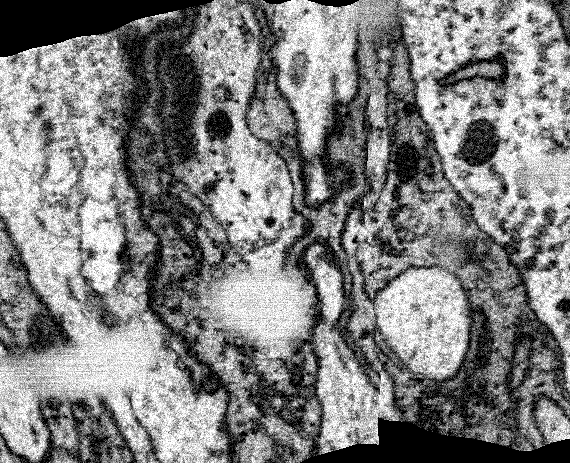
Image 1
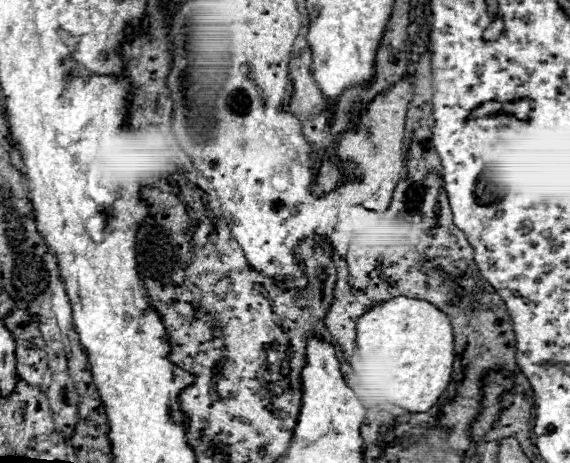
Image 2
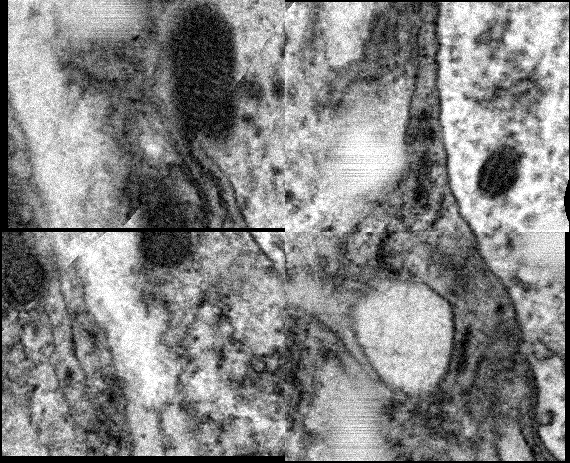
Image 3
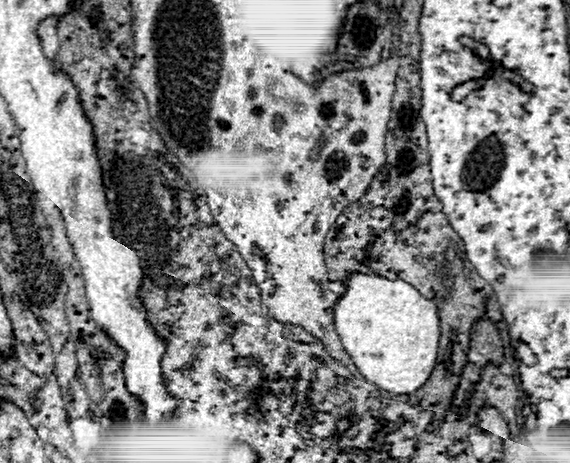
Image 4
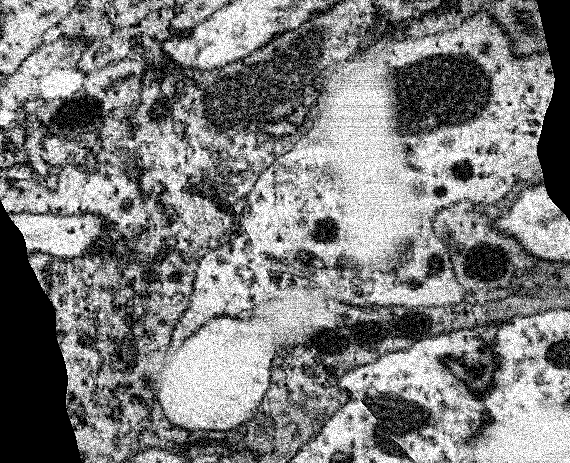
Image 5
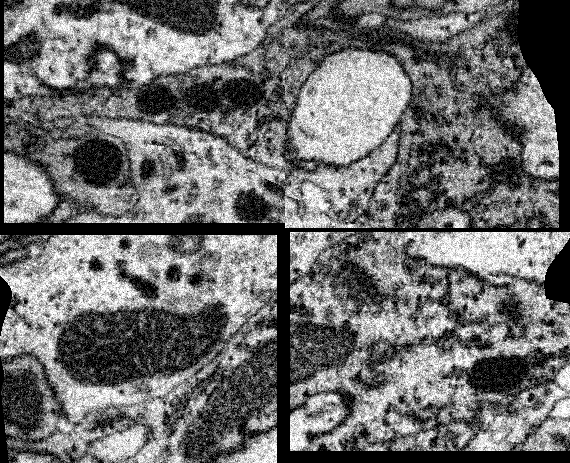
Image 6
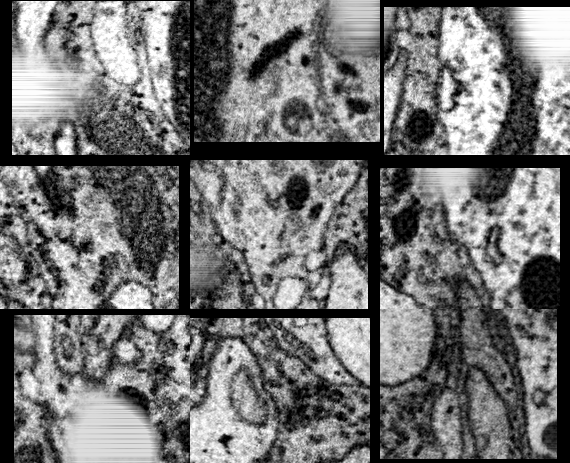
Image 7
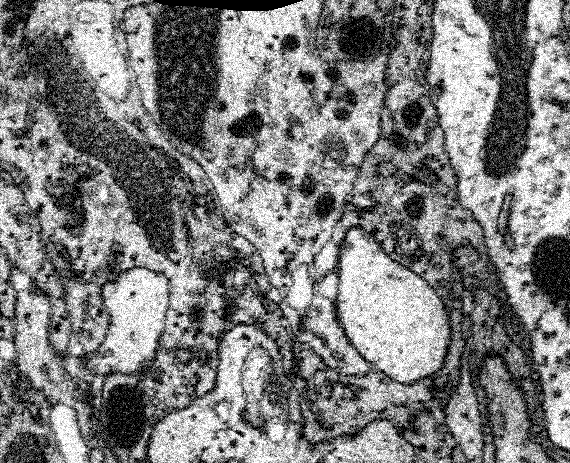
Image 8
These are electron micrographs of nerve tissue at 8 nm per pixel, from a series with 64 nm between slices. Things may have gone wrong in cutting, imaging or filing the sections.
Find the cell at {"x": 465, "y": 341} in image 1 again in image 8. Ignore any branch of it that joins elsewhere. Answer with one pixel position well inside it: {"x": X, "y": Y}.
{"x": 393, "y": 317}

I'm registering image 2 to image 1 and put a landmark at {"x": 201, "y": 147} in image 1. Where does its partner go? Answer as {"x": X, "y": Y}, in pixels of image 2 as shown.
{"x": 217, "y": 120}

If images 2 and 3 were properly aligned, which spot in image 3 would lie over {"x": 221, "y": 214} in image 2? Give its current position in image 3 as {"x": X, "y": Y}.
{"x": 235, "y": 201}

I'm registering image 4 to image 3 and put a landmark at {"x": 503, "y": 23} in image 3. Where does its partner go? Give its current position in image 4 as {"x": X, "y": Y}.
{"x": 485, "y": 23}

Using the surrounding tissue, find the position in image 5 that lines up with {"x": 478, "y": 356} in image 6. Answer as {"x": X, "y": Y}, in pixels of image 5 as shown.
{"x": 99, "y": 131}

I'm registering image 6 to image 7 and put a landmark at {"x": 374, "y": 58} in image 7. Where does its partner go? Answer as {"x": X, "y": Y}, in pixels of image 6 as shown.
{"x": 129, "y": 158}

